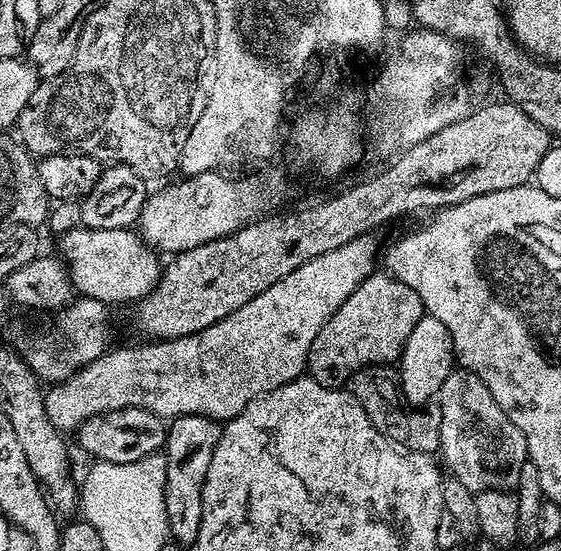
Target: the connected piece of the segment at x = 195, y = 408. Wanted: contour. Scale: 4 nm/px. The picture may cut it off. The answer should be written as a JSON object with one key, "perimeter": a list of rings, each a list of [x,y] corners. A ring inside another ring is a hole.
{"perimeter":[[[375,233],[363,234],[342,248],[333,248],[306,260],[290,276],[282,276],[278,284],[270,284],[266,292],[258,292],[254,300],[242,304],[238,312],[230,312],[218,324],[206,328],[200,334],[191,334],[185,338],[167,340],[148,340],[145,346],[124,346],[121,350],[109,349],[100,358],[86,364],[74,376],[64,382],[57,382],[47,387],[44,396],[46,416],[61,432],[75,432],[82,423],[96,414],[114,412],[129,406],[154,412],[159,418],[171,420],[187,414],[201,414],[215,418],[223,424],[246,408],[256,398],[282,388],[290,380],[301,377],[308,365],[308,353],[314,344],[314,336],[322,332],[322,324],[346,304],[346,300],[377,269],[378,259],[382,254],[382,242],[376,239]]]}

